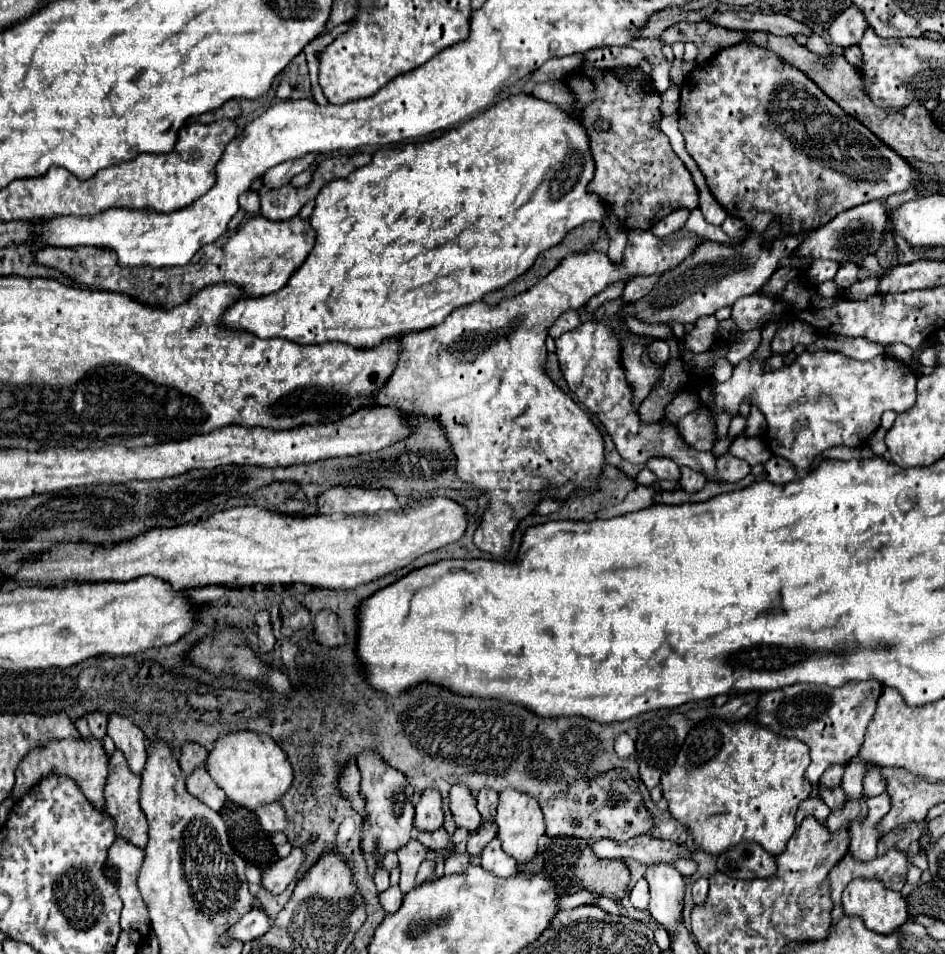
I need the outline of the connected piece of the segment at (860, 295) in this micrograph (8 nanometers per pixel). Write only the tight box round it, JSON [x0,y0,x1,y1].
[846,278,880,300]

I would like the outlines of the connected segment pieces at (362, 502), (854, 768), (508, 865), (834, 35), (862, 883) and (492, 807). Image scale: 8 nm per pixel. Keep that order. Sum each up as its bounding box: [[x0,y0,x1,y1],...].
[[318,488,400,514],[842,756,868,798],[480,838,516,878],[830,6,868,48],[842,878,908,934],[478,790,498,820]]

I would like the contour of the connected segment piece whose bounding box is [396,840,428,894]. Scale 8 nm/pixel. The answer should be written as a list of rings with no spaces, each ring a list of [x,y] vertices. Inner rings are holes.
[[[408,840],[398,854],[398,860],[400,860],[400,870],[402,870],[402,876],[400,876],[400,890],[406,894],[408,890],[412,890],[416,884],[414,884],[414,878],[416,878],[416,872],[420,868],[420,864],[424,862],[426,854],[428,854],[428,848],[416,840]]]

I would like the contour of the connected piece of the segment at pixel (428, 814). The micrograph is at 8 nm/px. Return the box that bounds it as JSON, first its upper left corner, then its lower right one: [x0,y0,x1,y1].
[414,788,444,832]

